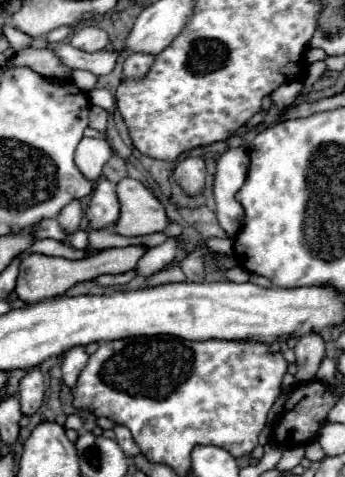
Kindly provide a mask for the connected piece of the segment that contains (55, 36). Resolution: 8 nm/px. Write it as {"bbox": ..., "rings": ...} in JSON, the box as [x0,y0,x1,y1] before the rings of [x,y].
{"bbox":[45,26,75,44],"rings":[[[69,26],[69,28],[57,28],[57,30],[49,32],[49,34],[45,36],[45,40],[47,40],[47,42],[51,42],[51,44],[61,42],[61,40],[65,40],[67,36],[71,36],[71,34],[73,34],[73,30],[75,30],[75,26]]]}

